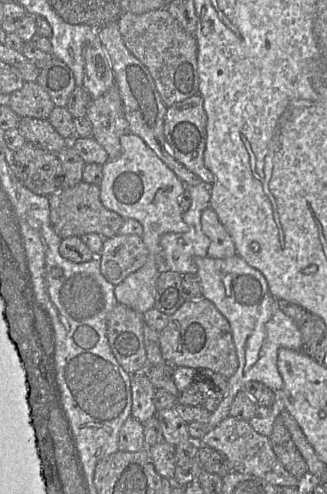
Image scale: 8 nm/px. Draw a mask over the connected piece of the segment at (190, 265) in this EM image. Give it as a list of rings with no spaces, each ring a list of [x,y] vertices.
[[[205,183],[187,186],[192,202],[190,208],[183,213],[183,220],[188,225],[184,233],[166,233],[162,235],[160,245],[163,250],[163,261],[168,270],[182,275],[197,274],[195,257],[208,256],[210,239],[202,230],[201,215],[210,207],[210,186]]]

